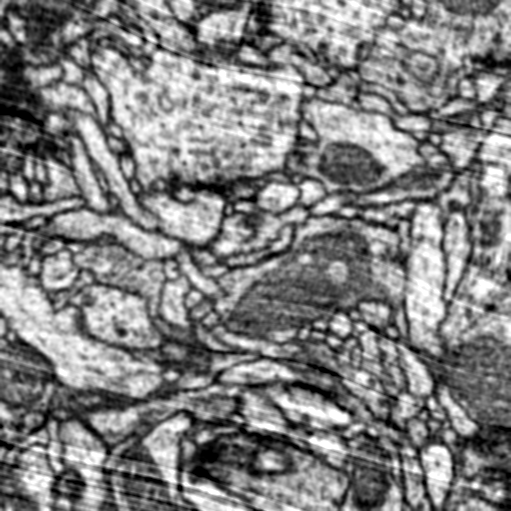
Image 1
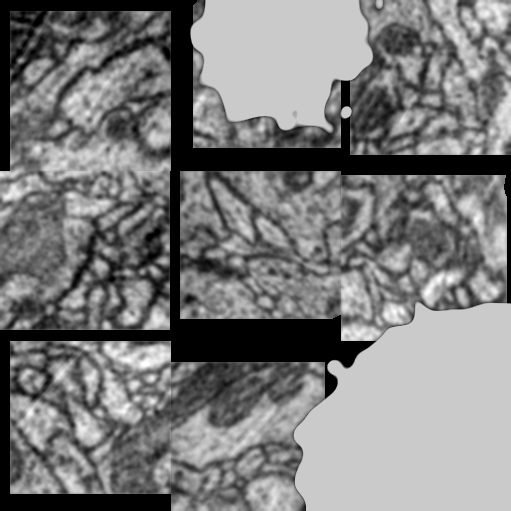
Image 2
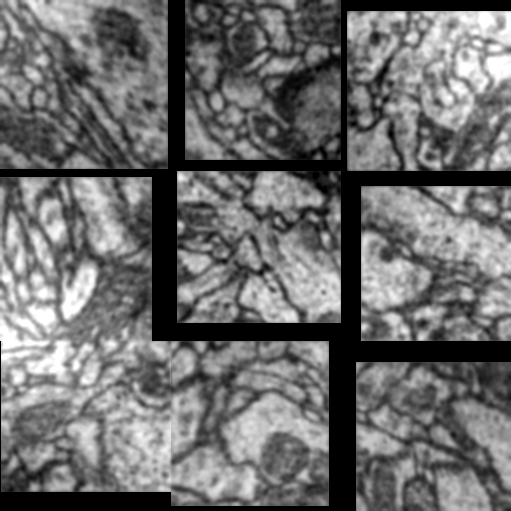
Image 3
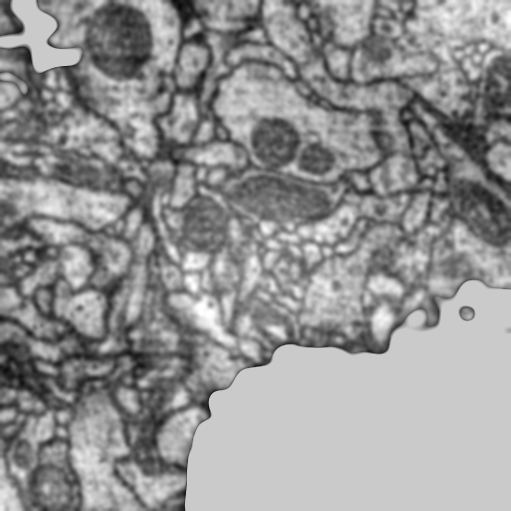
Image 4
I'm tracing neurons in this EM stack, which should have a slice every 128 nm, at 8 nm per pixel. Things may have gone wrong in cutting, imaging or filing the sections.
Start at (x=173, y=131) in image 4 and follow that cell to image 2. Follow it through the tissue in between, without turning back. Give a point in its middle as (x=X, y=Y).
(x=234, y=209)

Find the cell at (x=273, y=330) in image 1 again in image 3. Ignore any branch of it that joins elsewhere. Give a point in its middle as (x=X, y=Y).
(x=331, y=104)

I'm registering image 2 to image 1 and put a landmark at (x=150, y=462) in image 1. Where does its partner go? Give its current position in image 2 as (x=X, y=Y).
(x=56, y=29)

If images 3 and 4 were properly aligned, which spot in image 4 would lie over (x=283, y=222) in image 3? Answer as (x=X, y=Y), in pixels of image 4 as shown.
(x=110, y=232)

